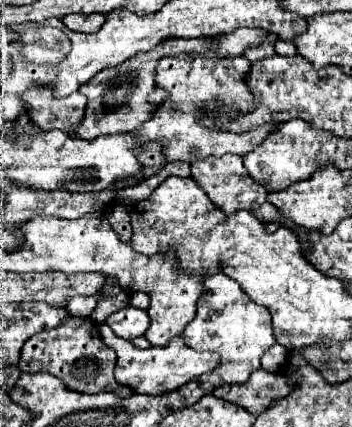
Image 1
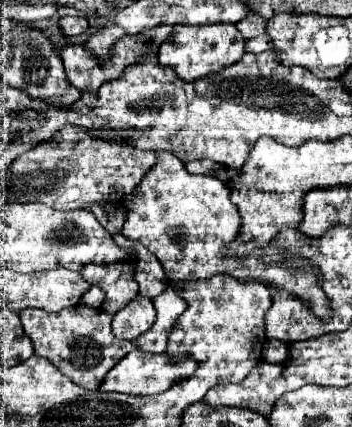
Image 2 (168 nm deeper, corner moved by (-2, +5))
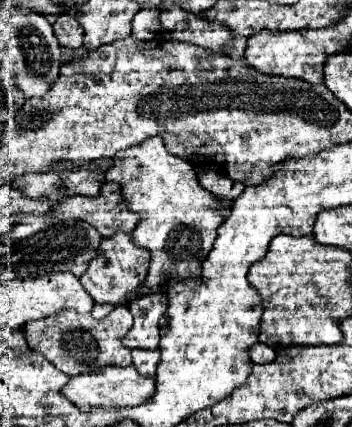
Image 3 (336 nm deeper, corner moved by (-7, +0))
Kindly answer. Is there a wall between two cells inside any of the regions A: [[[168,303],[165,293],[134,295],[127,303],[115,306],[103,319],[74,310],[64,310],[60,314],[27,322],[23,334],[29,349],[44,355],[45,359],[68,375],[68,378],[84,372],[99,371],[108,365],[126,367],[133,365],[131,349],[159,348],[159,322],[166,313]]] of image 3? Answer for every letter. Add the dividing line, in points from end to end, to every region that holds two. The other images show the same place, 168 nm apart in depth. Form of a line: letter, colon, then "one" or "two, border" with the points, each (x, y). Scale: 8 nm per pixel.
A: two, border (126, 303), (132, 315), (132, 323), (123, 336), (122, 342), (130, 350)

